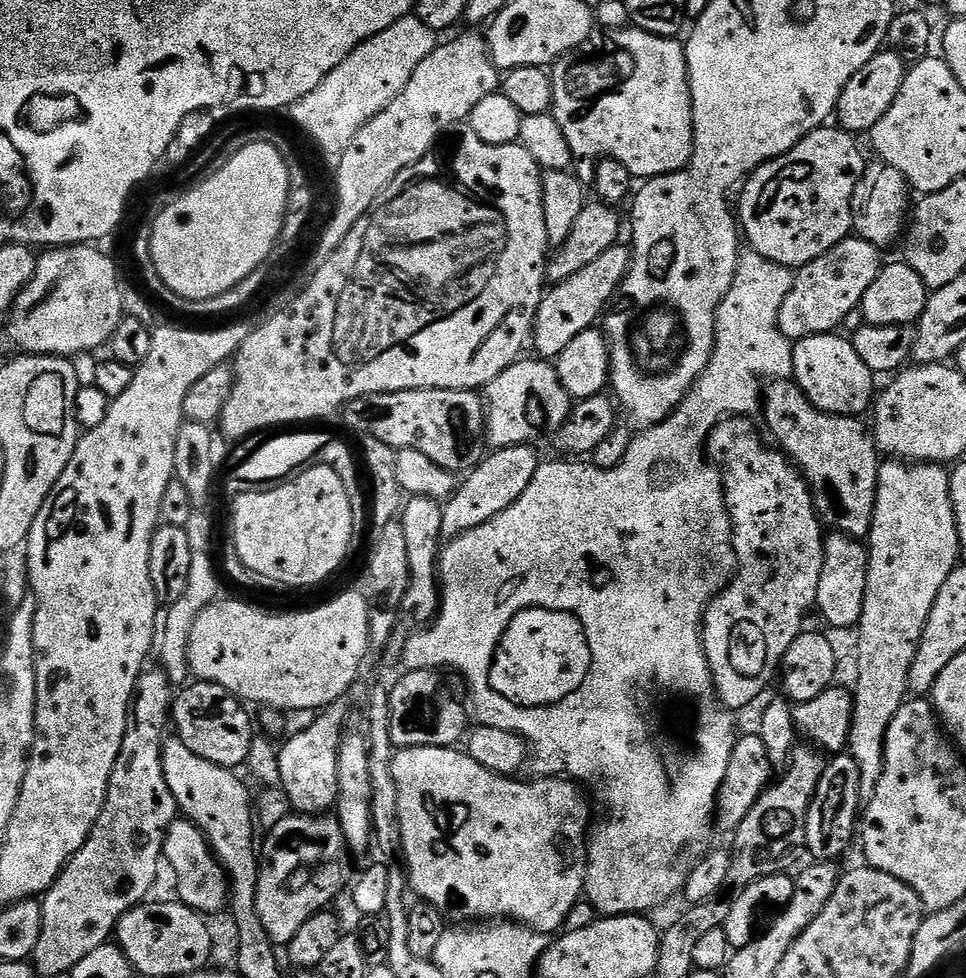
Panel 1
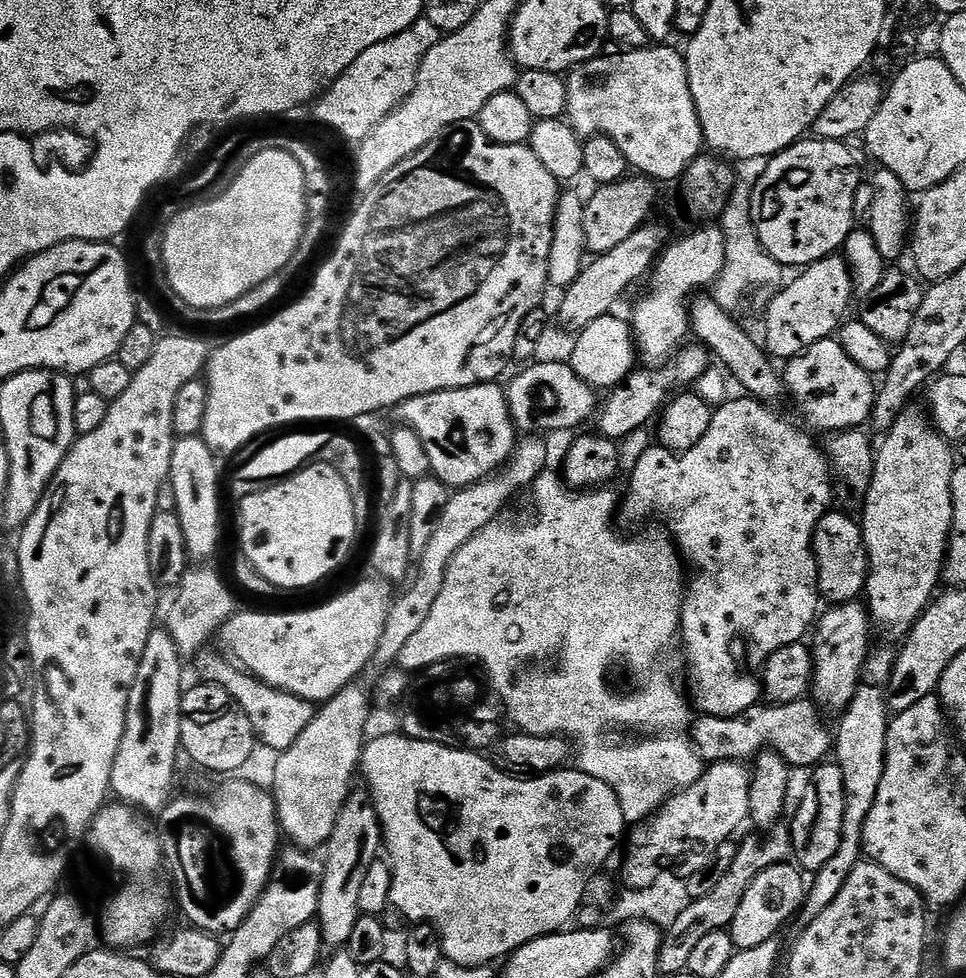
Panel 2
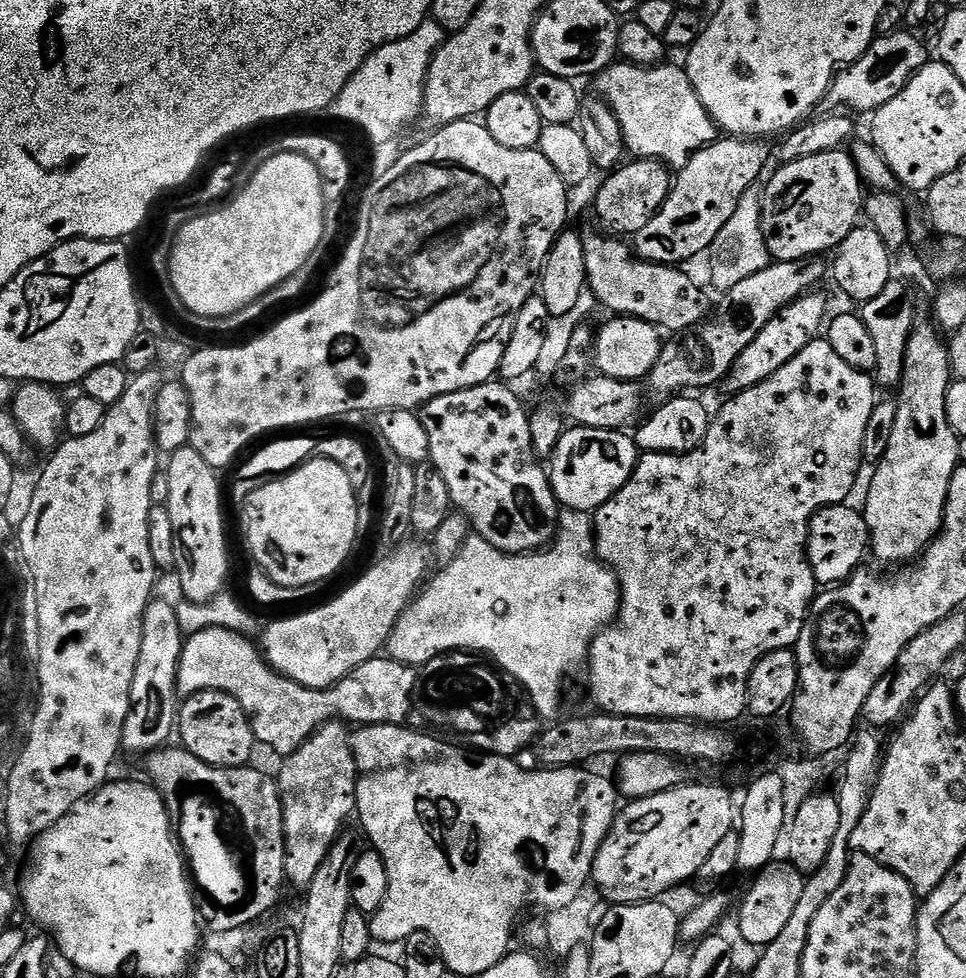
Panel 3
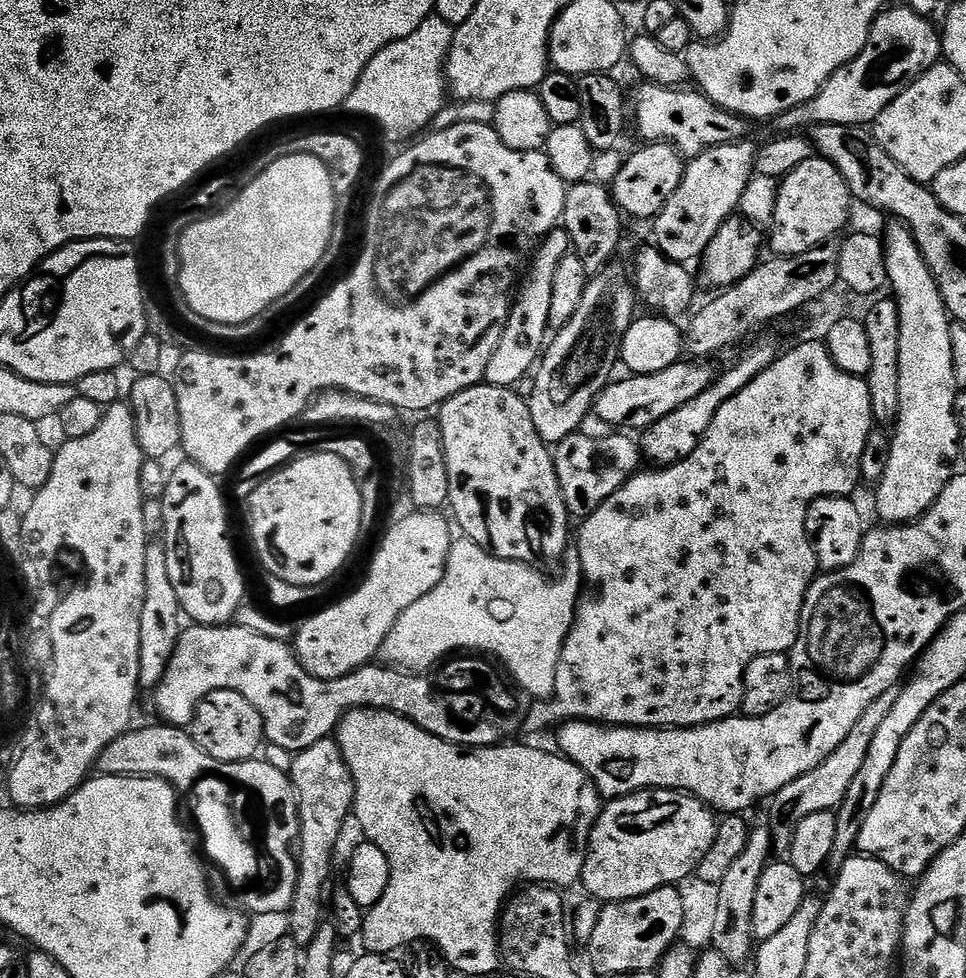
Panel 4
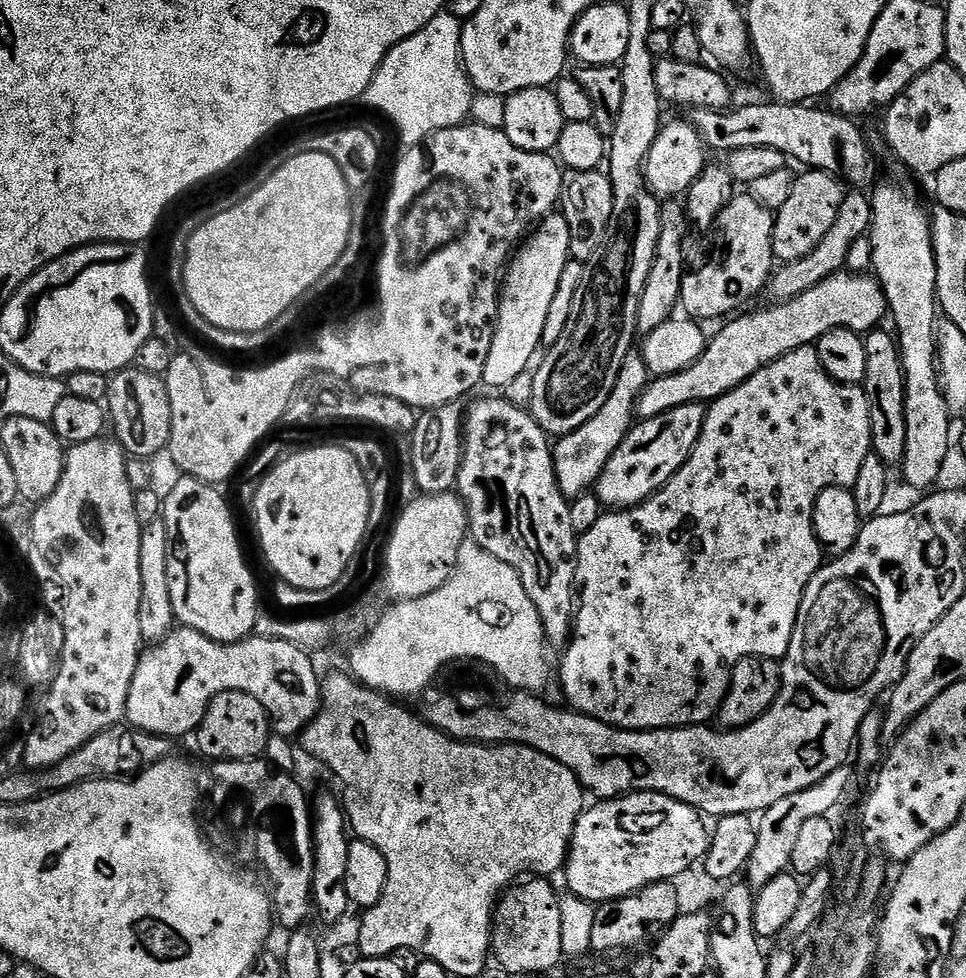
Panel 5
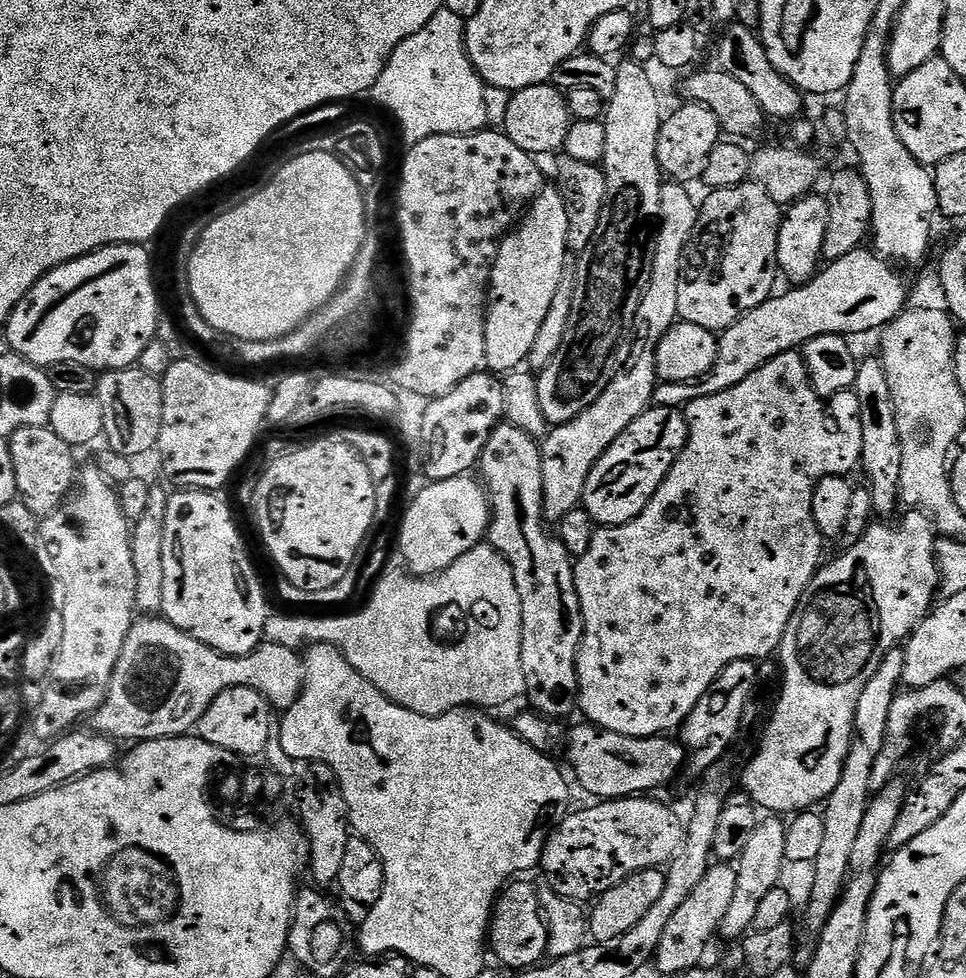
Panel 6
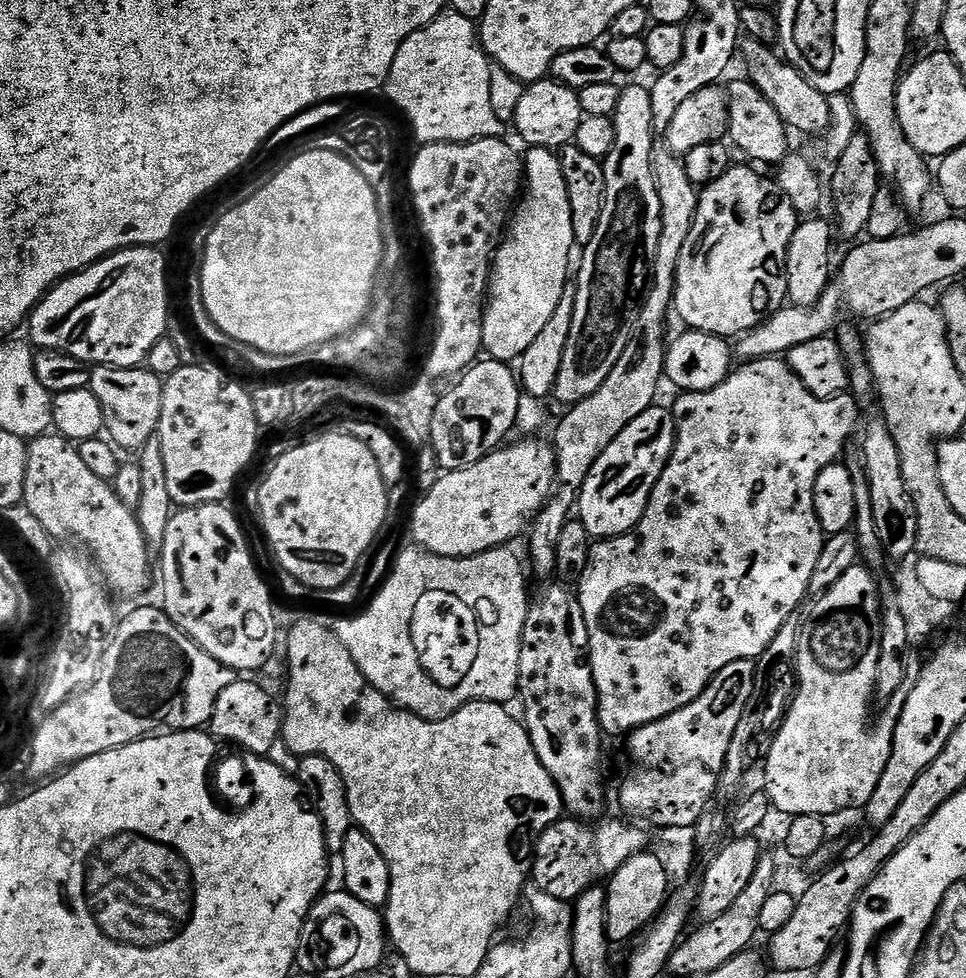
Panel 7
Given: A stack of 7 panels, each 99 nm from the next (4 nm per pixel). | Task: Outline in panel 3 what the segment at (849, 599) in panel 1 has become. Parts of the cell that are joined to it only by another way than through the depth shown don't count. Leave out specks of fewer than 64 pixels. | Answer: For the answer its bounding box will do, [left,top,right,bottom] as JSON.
[808,503,870,586]

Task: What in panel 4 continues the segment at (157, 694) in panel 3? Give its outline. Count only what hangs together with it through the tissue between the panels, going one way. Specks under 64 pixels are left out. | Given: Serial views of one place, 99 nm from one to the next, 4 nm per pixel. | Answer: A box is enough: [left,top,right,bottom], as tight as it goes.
[140,543,182,690]

